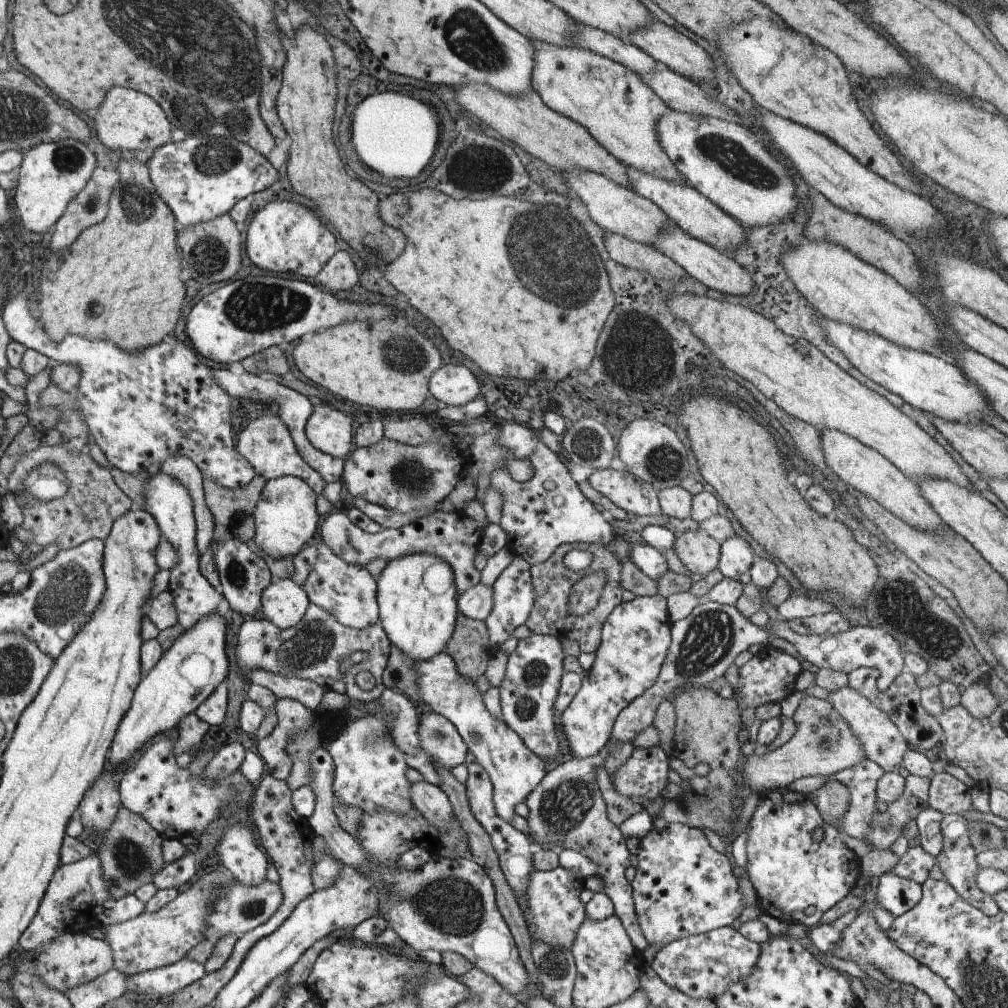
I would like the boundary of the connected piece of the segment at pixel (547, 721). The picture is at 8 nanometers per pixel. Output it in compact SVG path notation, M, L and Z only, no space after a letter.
M531 633L520 639L516 649L509 654L506 676L500 683L501 711L504 722L512 727L526 746L545 760L556 760L560 754L556 728L554 728L554 702L557 700L565 653L557 635Z

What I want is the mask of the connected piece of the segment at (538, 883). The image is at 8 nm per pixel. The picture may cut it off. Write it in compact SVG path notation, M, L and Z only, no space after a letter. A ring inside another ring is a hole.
M563 867L553 871L534 871L530 874L530 884L526 892L517 897L517 901L532 939L540 940L548 946L560 946L564 950L573 948L578 928L587 917L585 903L581 901L583 884L583 879Z

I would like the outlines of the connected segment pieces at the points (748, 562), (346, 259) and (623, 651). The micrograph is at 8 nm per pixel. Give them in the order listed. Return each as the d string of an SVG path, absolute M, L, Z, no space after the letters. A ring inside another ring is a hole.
M735 534L722 543L722 556L717 569L724 577L739 580L739 576L751 568L755 557L748 541Z
M337 252L312 282L326 286L332 292L342 292L358 284L358 272L352 258L346 252Z
M658 594L623 600L610 613L601 630L596 660L592 668L583 673L577 696L560 718L574 757L588 758L604 749L618 715L657 682L672 644L672 622L666 598Z

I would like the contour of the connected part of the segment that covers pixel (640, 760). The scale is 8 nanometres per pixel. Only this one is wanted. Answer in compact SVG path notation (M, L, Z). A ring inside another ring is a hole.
M658 745L636 747L632 756L614 774L609 774L609 777L612 786L622 796L639 805L644 805L646 800L652 805L659 796L662 797L660 792L663 792L662 788L666 786L668 770L668 756Z

